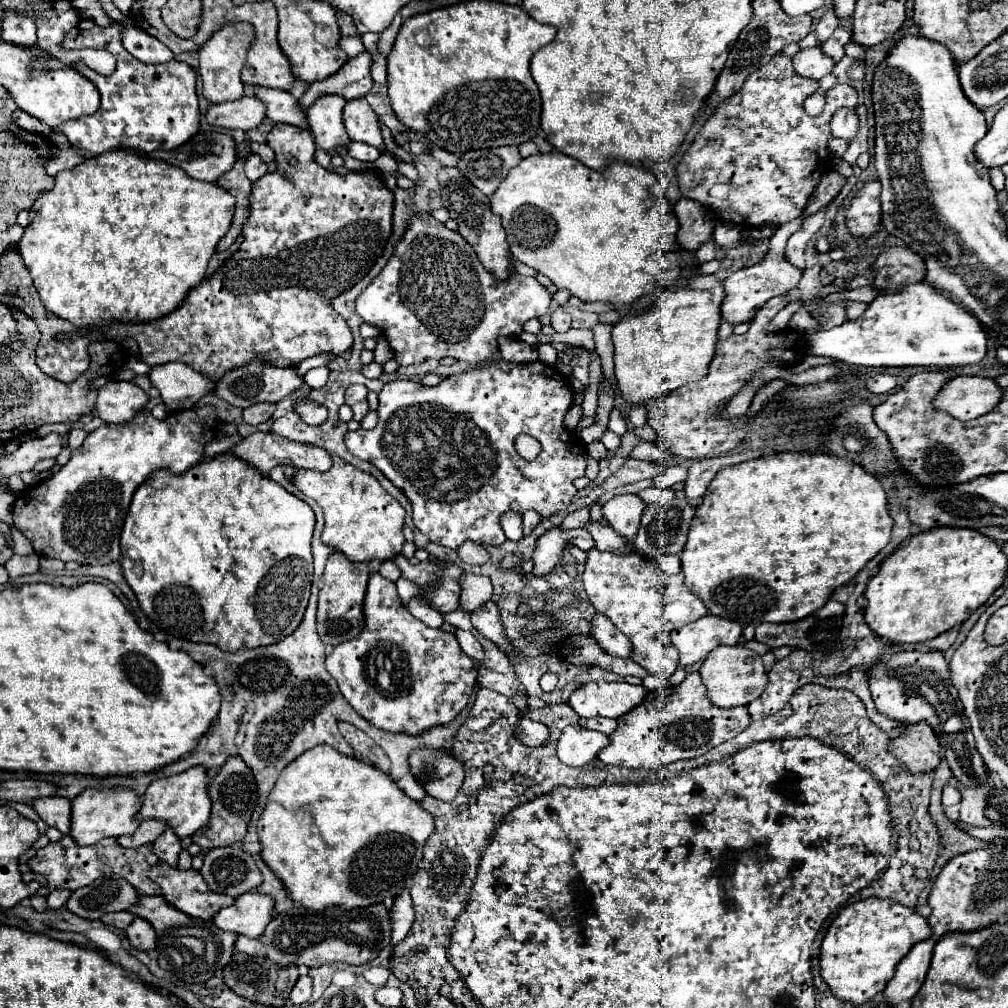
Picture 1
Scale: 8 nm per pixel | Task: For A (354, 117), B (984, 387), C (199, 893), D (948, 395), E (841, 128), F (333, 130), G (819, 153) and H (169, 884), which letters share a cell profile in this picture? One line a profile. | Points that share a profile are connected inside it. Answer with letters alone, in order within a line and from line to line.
A
B D
C H
E
F
G

